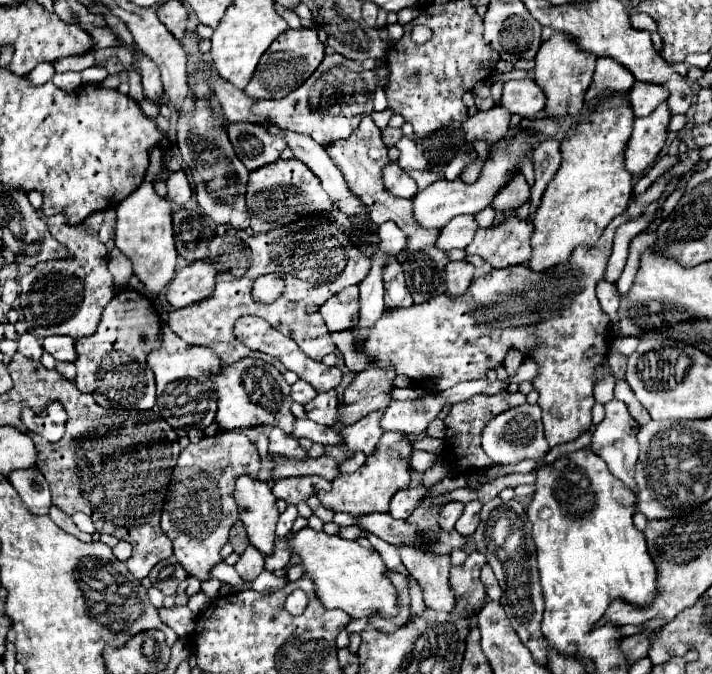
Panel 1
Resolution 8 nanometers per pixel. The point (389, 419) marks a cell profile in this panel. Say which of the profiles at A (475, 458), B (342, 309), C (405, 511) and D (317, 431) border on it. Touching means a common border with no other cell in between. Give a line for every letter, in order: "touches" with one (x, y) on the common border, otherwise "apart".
A: touches (467, 398)
B: apart
C: apart
D: apart

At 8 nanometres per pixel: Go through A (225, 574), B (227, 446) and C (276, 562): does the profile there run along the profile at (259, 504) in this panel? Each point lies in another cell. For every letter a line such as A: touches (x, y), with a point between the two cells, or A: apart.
A: apart
B: touches (234, 490)
C: touches (274, 549)

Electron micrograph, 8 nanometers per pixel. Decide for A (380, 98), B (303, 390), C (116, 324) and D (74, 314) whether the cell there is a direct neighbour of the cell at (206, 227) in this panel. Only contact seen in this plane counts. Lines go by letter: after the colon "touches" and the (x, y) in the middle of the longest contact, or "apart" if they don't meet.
A: apart
B: apart
C: apart
D: apart

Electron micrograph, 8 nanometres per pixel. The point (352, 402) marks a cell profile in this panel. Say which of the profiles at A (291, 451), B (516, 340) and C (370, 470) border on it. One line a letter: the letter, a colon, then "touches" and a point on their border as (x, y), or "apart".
A: apart
B: touches (384, 364)
C: apart

